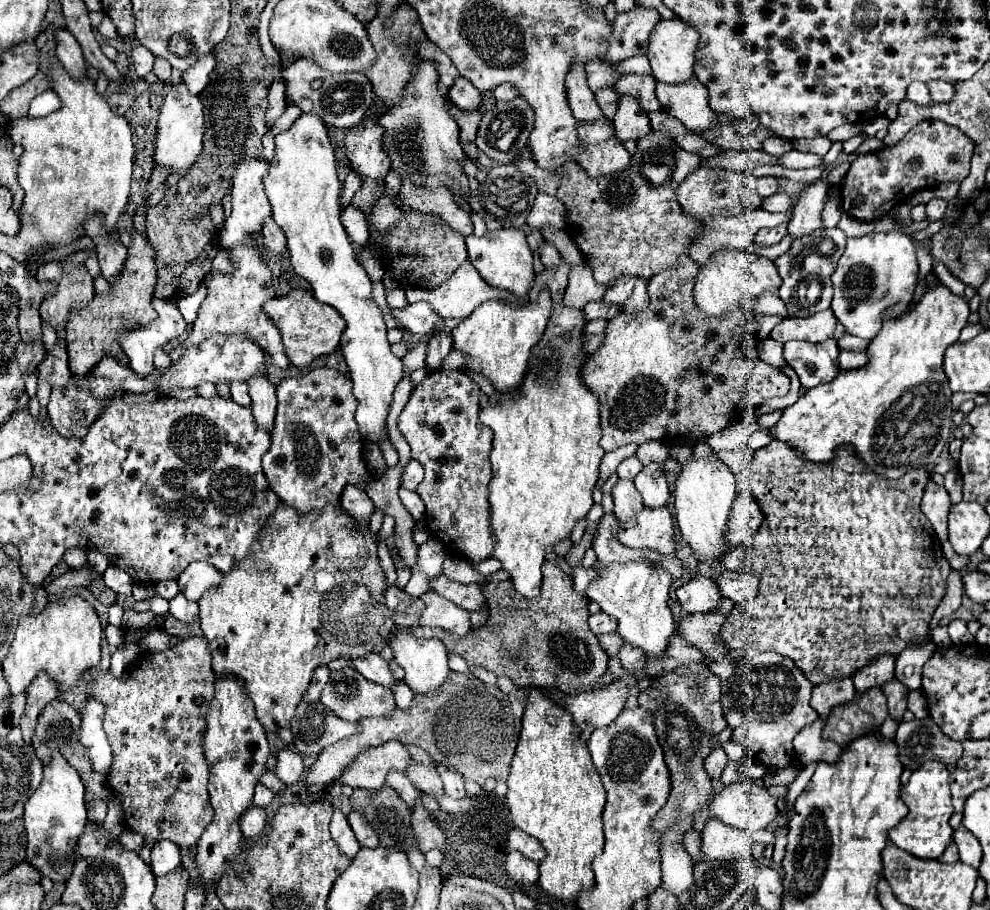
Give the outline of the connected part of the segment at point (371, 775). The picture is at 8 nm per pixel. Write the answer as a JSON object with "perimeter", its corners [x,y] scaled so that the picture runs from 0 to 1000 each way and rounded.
{"perimeter":[[[390,815],[382,822],[370,822],[358,840],[354,840],[345,853],[341,855],[345,862],[352,862],[356,866],[370,866],[380,868],[388,864],[390,851],[394,846],[410,848],[410,840],[414,837],[412,824],[402,815]]]}

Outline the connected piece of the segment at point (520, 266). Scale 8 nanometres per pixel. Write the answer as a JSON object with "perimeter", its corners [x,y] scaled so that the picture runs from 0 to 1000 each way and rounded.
{"perimeter":[[[507,251],[507,253],[497,255],[495,259],[475,257],[475,259],[471,259],[471,273],[473,273],[475,288],[479,290],[479,295],[485,299],[485,303],[495,314],[515,319],[521,325],[531,323],[531,319],[535,316],[535,310],[539,305],[539,297],[537,297],[537,275],[535,275],[527,253]]]}

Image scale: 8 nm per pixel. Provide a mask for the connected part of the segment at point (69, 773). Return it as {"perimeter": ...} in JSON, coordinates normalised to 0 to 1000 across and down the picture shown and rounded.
{"perimeter":[[[57,826],[53,831],[53,837],[44,844],[40,866],[28,877],[24,886],[24,908],[28,919],[26,945],[53,969],[67,969],[75,949],[75,936],[71,936],[69,932],[85,914],[87,903],[89,899],[85,886],[85,862],[81,857],[81,851],[71,844],[65,831]]]}

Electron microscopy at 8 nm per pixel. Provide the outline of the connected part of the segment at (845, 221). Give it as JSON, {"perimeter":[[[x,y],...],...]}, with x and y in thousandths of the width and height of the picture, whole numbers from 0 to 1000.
{"perimeter":[[[852,233],[851,240],[846,245],[846,251],[848,251],[857,262],[863,262],[882,255],[883,244],[871,244],[865,242],[857,234]]]}

